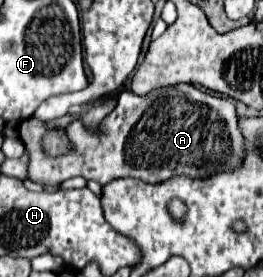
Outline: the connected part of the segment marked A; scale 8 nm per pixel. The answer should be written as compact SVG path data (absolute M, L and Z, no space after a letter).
M192 84L160 88L146 96L124 92L116 108L94 132L82 122L68 126L74 150L66 156L50 158L42 152L40 140L48 132L42 120L28 118L20 126L20 138L30 152L30 178L38 184L58 184L72 176L84 176L106 184L106 178L132 176L144 182L162 182L172 176L210 176L230 172L244 160L244 138L238 130L238 112L230 98L210 96Z

